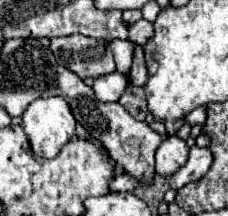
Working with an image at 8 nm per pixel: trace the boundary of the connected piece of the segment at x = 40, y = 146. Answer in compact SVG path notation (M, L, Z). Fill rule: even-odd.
M65 96L37 98L23 112L23 128L37 156L53 158L75 136L75 116Z

